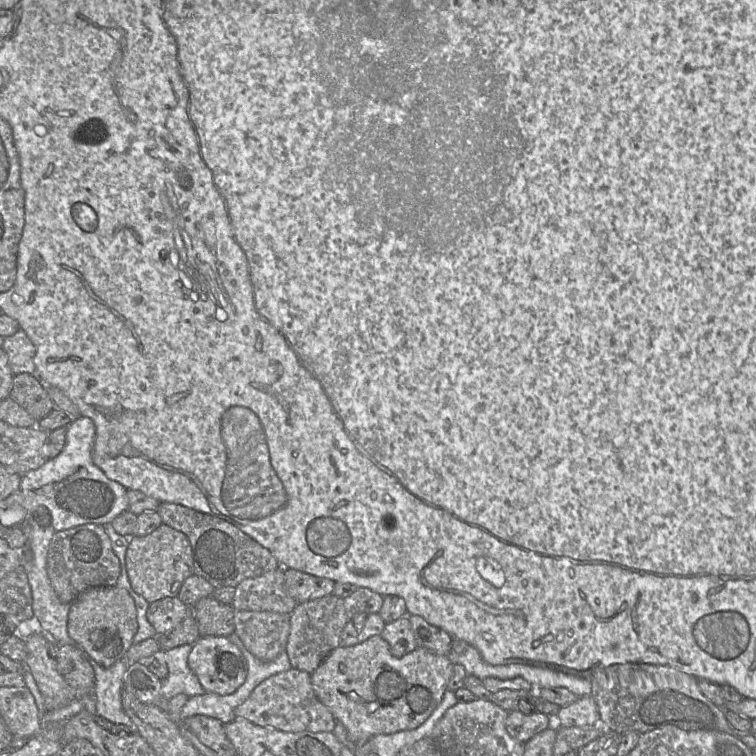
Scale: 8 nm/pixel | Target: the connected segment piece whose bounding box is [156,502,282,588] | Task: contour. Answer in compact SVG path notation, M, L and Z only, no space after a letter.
M168 502L160 503L156 511L161 516L162 523L183 532L187 536L192 547L194 573L206 579L215 588L224 586L236 588L244 579L261 576L282 567L267 548L228 521L180 504Z

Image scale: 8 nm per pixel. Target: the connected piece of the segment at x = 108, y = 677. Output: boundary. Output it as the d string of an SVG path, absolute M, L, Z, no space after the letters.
M92 659L90 663L95 673L96 714L111 722L124 724L132 733L137 733L137 726L124 711L121 701L128 664L119 660L110 667L103 667Z

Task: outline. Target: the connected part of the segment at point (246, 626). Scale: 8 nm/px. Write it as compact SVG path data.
M239 610L234 622L234 633L257 659L269 662L286 650L290 614Z

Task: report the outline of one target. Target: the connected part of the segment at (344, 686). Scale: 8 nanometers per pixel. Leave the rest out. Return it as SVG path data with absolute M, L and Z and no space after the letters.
M376 635L353 646L336 647L311 674L311 683L318 699L331 711L335 721L344 725L349 739L357 743L360 739L412 730L423 724L441 703L448 689L454 667L452 656L452 653L438 655L417 647L397 658L392 655L387 641L381 635Z

